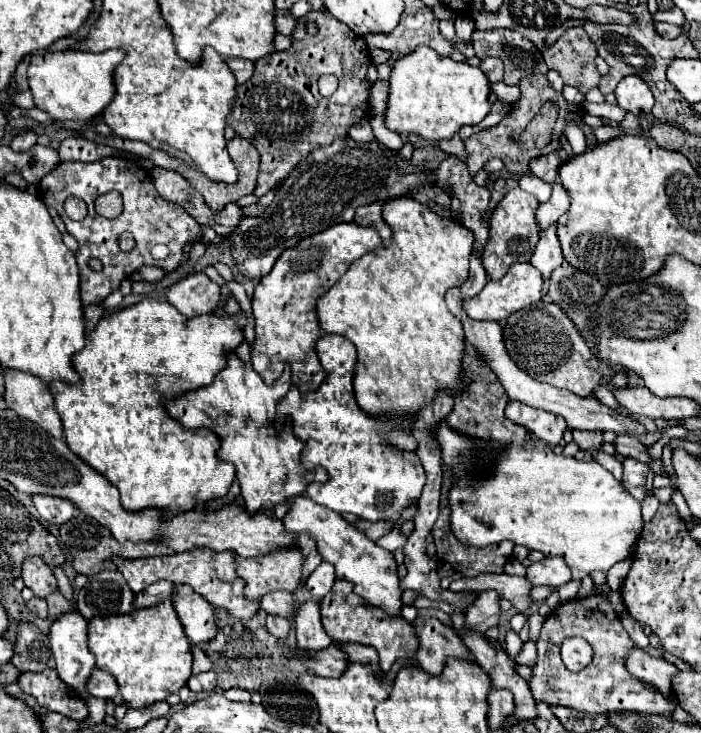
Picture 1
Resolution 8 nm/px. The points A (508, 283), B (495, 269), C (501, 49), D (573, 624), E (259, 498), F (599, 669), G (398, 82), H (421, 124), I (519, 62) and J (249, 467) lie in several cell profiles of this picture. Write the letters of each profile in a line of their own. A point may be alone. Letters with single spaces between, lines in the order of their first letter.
A
B
C I
D F
E J
G H

